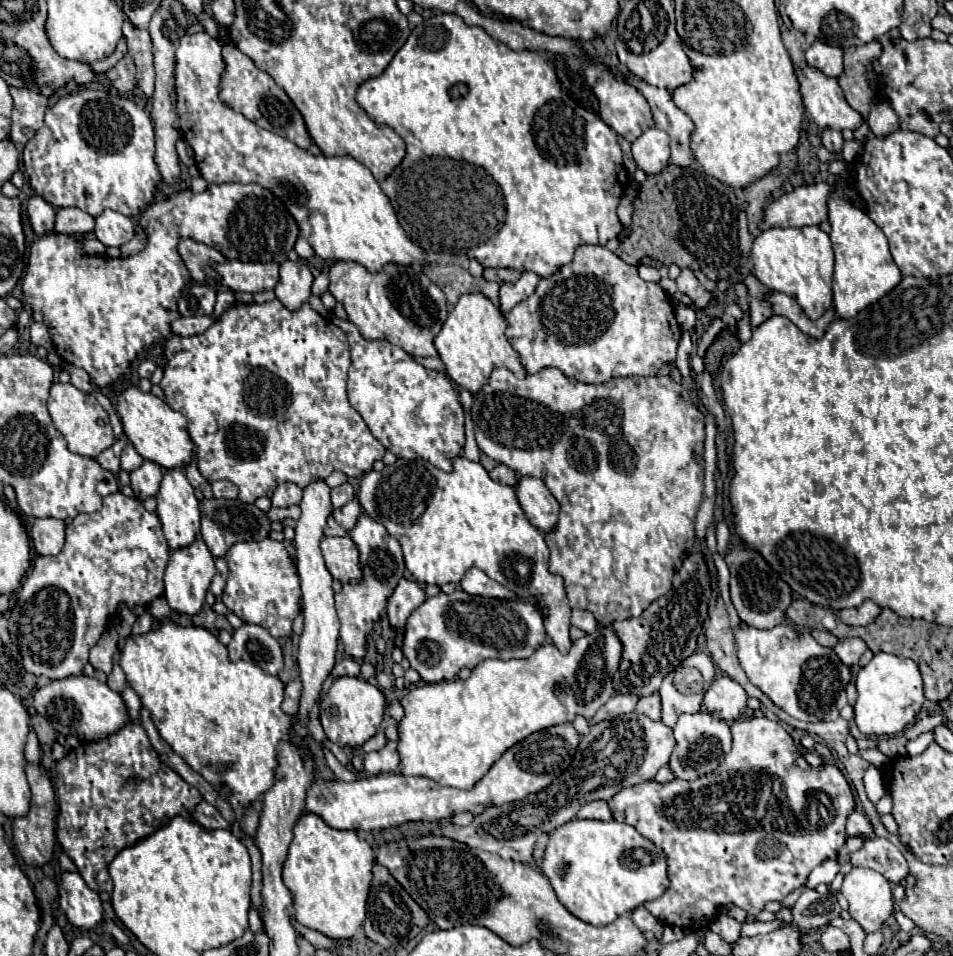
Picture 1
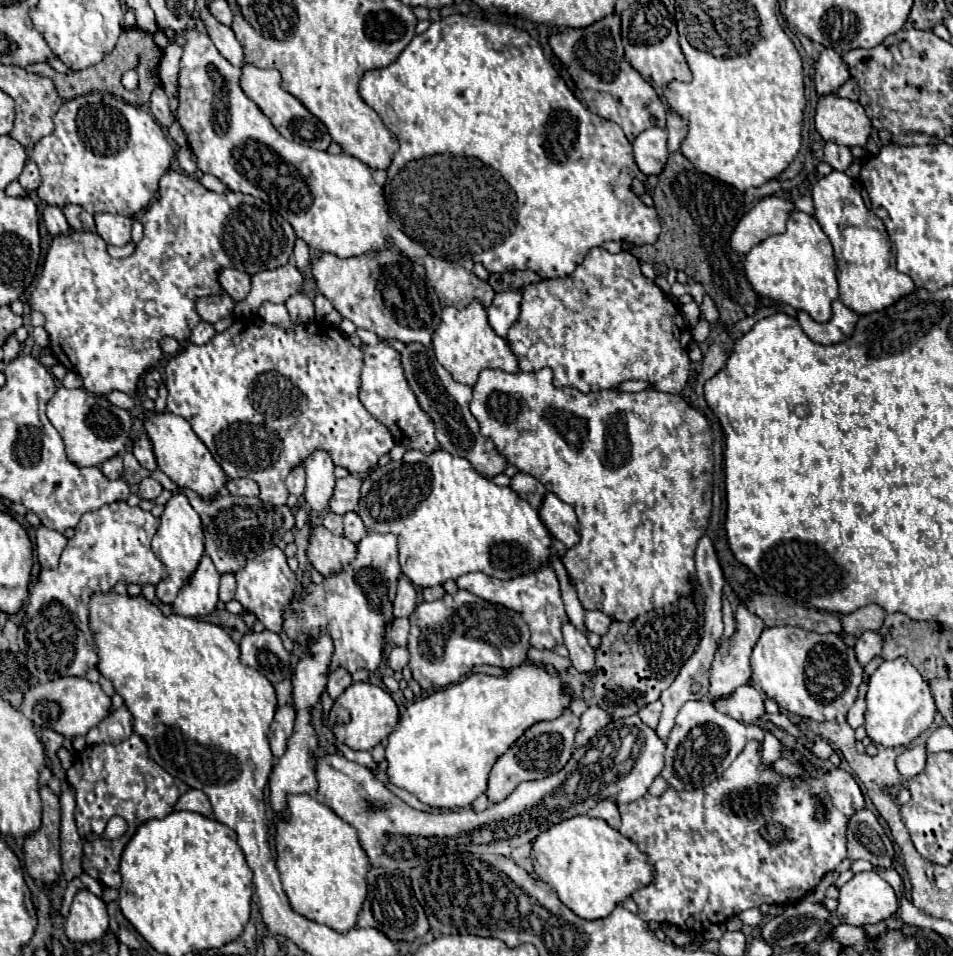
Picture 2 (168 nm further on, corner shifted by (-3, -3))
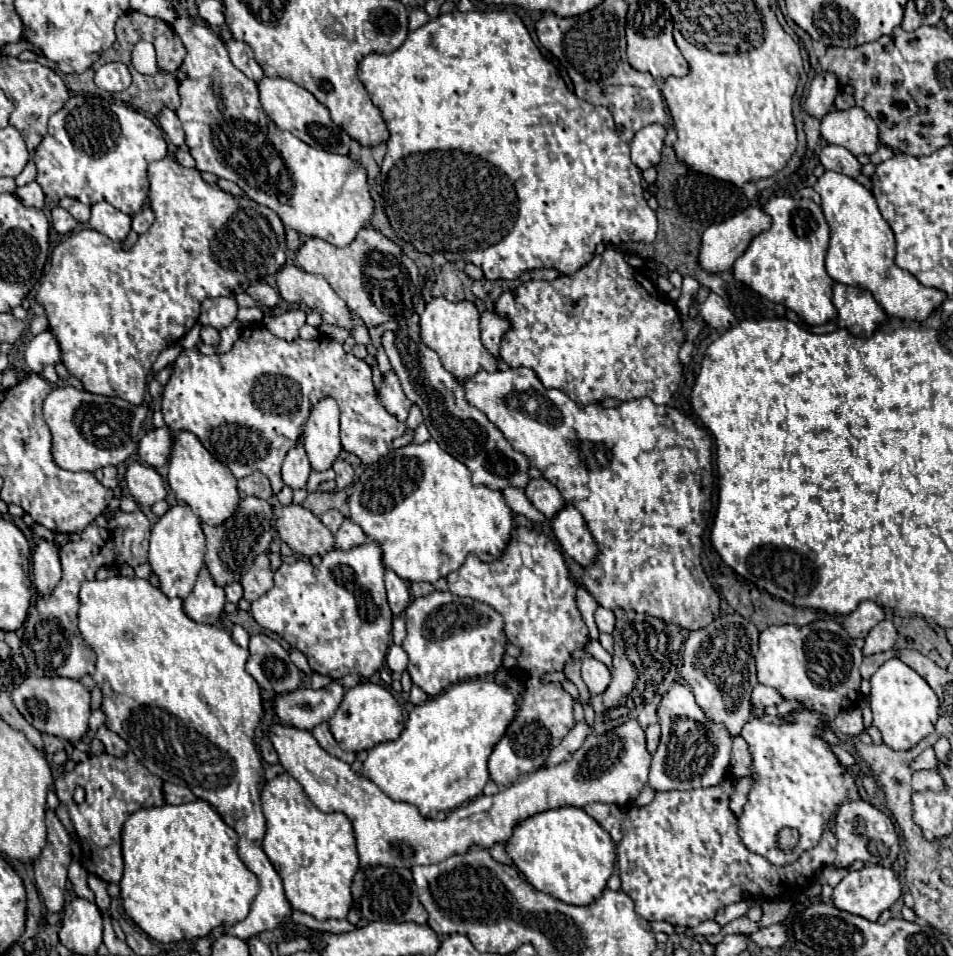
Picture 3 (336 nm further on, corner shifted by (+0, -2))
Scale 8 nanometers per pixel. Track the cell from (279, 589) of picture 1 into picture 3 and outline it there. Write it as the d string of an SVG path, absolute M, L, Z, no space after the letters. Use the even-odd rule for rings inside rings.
M261 553L251 565L251 569L245 573L245 577L241 577L241 587L245 591L243 597L249 603L253 603L257 597L261 597L265 591L273 587L273 569L267 553Z

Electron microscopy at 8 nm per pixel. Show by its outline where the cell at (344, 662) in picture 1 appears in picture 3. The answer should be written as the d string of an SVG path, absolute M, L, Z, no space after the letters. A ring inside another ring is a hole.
M331 681L327 687L315 689L297 689L293 693L283 693L273 697L275 713L291 723L297 729L311 731L315 725L329 721L343 699L343 685Z

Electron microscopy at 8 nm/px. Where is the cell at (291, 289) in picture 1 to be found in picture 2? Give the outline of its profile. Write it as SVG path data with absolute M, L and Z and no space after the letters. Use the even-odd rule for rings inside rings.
M304 292L292 296L286 300L286 308L290 312L290 318L296 324L308 324L314 322L314 304L310 298L306 298Z

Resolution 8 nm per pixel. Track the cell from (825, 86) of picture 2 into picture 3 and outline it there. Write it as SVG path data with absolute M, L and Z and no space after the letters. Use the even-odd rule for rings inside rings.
M819 73L811 81L809 87L809 97L807 97L807 111L809 115L821 119L829 109L833 109L833 99L839 93L839 83L835 73Z

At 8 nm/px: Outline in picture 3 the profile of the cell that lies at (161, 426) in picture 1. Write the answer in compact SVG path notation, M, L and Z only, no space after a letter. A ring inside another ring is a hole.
M175 431L173 433L173 445L169 455L169 467L167 467L167 483L175 491L177 499L187 503L195 515L201 517L201 521L207 521L209 525L219 525L227 517L231 517L239 505L239 493L237 493L237 479L233 473L221 465L203 445L193 437L193 433Z

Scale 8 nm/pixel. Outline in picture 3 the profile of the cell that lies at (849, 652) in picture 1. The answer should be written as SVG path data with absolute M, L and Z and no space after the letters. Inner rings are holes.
M889 619L881 621L879 625L875 625L869 635L865 637L865 647L863 647L863 655L869 657L869 655L875 655L875 653L881 653L881 651L889 651L893 647L897 639L897 631L893 627L893 623Z

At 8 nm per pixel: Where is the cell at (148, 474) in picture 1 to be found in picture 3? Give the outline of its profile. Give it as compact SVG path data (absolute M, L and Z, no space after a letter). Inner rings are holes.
M131 463L127 467L125 479L127 479L129 493L143 507L151 507L153 503L165 499L165 495L167 495L165 481L163 481L161 473L155 471L153 467L147 467L141 463Z

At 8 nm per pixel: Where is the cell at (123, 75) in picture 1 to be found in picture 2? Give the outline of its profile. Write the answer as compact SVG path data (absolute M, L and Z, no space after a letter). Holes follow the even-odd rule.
M130 28L130 30L124 30L120 34L118 44L114 46L114 50L110 54L106 54L104 60L100 64L96 64L96 66L90 66L86 70L80 70L80 72L72 72L72 74L60 74L54 68L50 68L46 62L38 62L38 64L30 64L26 70L34 72L34 74L40 74L40 76L46 76L46 78L52 78L56 82L58 94L64 100L72 100L76 96L90 94L90 92L110 92L114 96L120 96L128 104L144 106L144 104L150 102L150 94L158 86L154 70L158 68L160 58L162 58L162 48L156 46L152 34L142 30L142 28ZM132 68L138 72L138 86L136 86L136 90L126 90L122 86L122 74L132 70Z

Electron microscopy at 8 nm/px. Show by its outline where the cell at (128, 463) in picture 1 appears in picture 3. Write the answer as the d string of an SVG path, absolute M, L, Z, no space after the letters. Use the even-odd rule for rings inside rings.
M153 429L139 441L137 455L145 465L157 471L165 471L167 461L169 461L169 451L171 451L171 431Z

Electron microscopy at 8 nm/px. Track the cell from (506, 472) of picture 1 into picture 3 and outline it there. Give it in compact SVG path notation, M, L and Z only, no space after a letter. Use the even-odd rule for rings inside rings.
M529 479L525 487L525 495L531 501L531 505L539 509L547 519L551 519L565 505L557 487L545 479Z

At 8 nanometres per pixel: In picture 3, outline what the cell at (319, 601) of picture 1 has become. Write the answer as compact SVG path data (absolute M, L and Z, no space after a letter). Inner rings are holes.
M333 399L317 403L307 419L301 443L313 471L327 471L341 451L339 409Z

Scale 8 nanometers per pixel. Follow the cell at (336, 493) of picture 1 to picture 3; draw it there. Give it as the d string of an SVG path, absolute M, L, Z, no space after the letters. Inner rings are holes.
M337 459L337 461L333 463L333 469L335 469L335 473L337 473L337 479L335 479L337 487L335 487L335 489L347 489L347 487L353 483L353 467L351 467L347 461Z

